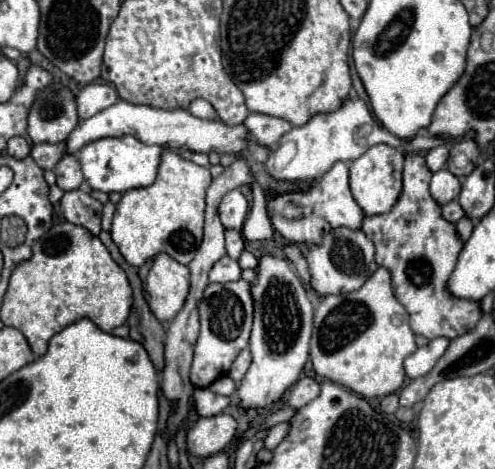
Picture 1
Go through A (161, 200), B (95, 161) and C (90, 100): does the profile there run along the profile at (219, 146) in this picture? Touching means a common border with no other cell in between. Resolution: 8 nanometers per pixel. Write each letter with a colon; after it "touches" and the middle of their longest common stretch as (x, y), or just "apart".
A: touches (172, 148)
B: touches (121, 136)
C: touches (100, 111)

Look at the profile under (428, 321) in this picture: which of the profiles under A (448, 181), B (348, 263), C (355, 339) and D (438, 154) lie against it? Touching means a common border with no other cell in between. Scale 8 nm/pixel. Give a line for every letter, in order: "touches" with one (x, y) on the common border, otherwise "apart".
A: touches (430, 192)
B: touches (373, 245)
C: touches (398, 299)
D: touches (426, 165)

